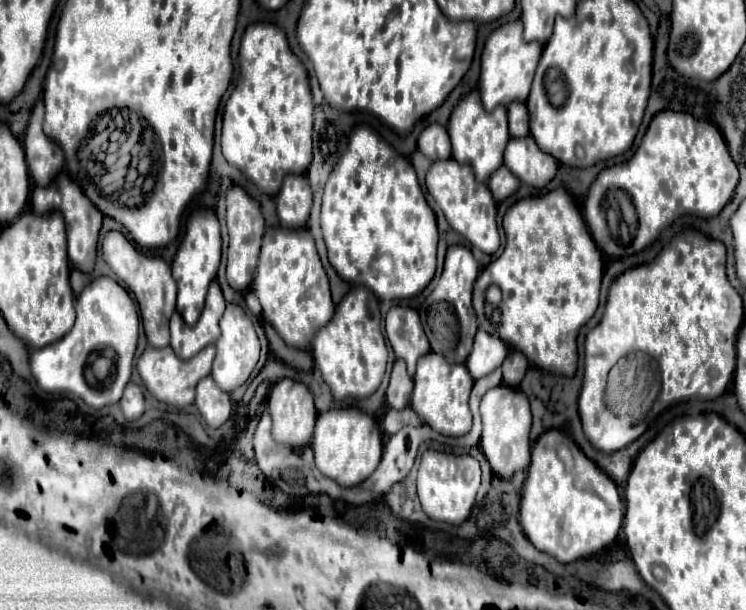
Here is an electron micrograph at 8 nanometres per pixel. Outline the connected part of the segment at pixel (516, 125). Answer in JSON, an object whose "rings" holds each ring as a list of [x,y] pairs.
{"rings":[[[514,102],[508,108],[508,128],[510,128],[510,136],[528,136],[530,128],[528,128],[528,110],[526,104],[522,102]]]}

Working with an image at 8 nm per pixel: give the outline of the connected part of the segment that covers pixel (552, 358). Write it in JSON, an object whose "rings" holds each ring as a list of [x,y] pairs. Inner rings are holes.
{"rings":[[[556,188],[544,196],[518,200],[506,212],[502,226],[506,232],[506,248],[492,264],[486,266],[486,270],[478,276],[474,284],[474,310],[480,328],[490,332],[490,336],[498,336],[510,348],[520,350],[534,366],[546,372],[574,376],[578,368],[578,330],[594,316],[600,300],[598,296],[602,282],[602,254],[598,252],[576,204],[564,188]],[[490,284],[500,286],[502,290],[502,316],[500,324],[496,326],[492,326],[490,320],[484,316],[484,294]]]}

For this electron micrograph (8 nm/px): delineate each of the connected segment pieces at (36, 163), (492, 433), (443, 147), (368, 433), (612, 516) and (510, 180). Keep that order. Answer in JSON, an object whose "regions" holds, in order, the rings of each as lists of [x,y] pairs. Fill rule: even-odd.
{"regions":[[[[38,100],[22,140],[26,164],[36,186],[50,184],[50,180],[54,180],[54,176],[58,176],[58,172],[62,172],[64,168],[64,152],[54,140],[50,140],[42,132],[42,120],[44,120],[44,108],[42,100]]],[[[504,384],[496,386],[484,394],[480,402],[480,414],[484,424],[480,450],[490,462],[492,472],[508,480],[512,478],[514,472],[526,470],[530,464],[530,426],[532,426],[532,412],[526,396],[518,388],[510,388]]],[[[430,124],[418,138],[418,150],[432,162],[450,158],[450,136],[444,126]]],[[[358,408],[328,410],[318,414],[318,422],[312,438],[316,468],[326,478],[332,478],[344,488],[362,484],[376,470],[382,456],[382,434],[378,430],[377,421],[374,420]]],[[[548,430],[538,438],[532,450],[532,464],[528,468],[528,478],[520,502],[520,526],[526,538],[534,544],[534,548],[554,556],[562,564],[592,556],[606,548],[610,542],[614,542],[624,520],[624,510],[626,508],[612,478],[608,478],[592,460],[586,458],[570,436],[558,430]]],[[[500,166],[498,172],[494,172],[488,180],[488,188],[496,202],[502,202],[508,196],[512,196],[518,190],[518,186],[520,186],[520,180],[506,166]]]]}

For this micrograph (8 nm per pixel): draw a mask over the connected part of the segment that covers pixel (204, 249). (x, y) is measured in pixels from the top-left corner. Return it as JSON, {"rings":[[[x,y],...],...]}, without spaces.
{"rings":[[[212,210],[196,212],[186,226],[184,240],[172,262],[172,276],[178,286],[176,312],[182,316],[182,320],[188,326],[194,326],[200,318],[208,286],[216,278],[218,266],[220,266],[220,254],[222,254],[222,238],[220,238],[220,224],[218,224],[216,214]]]}

